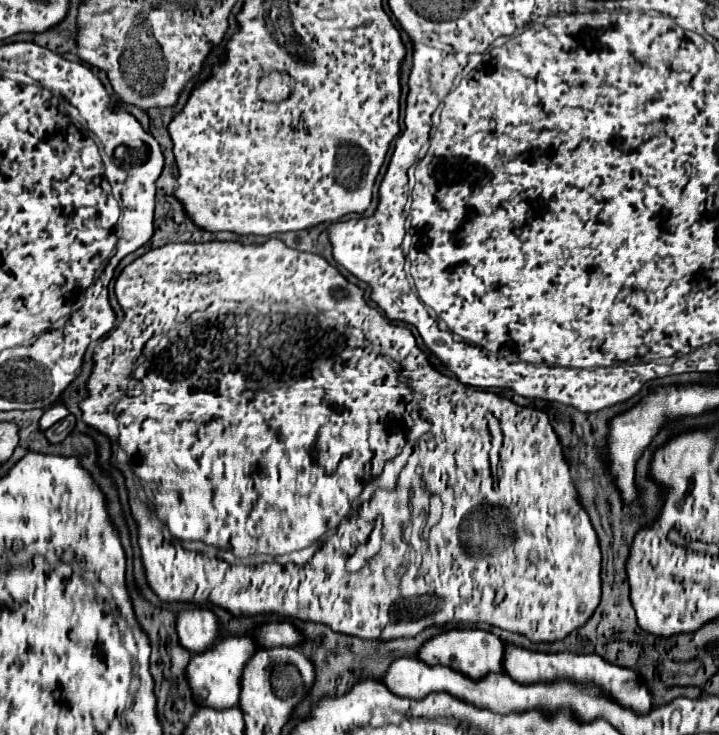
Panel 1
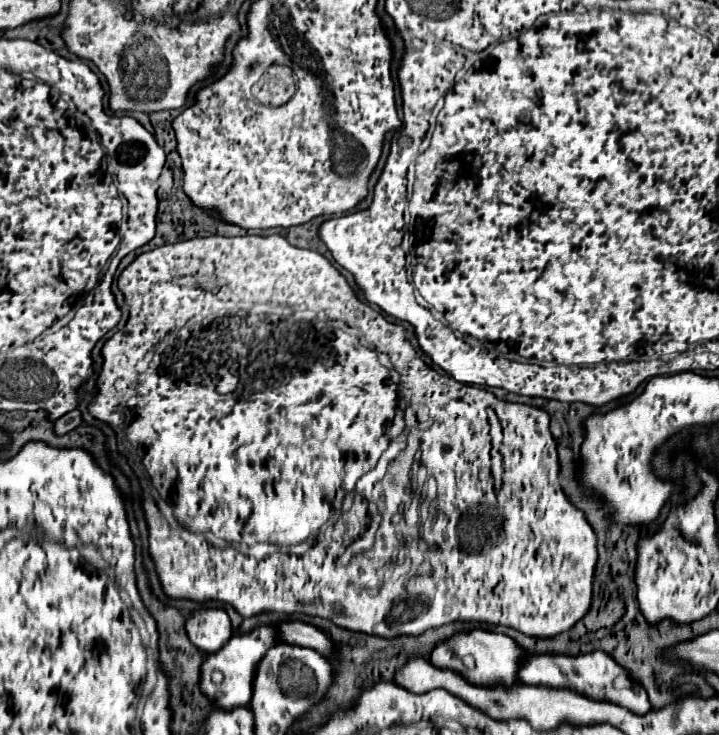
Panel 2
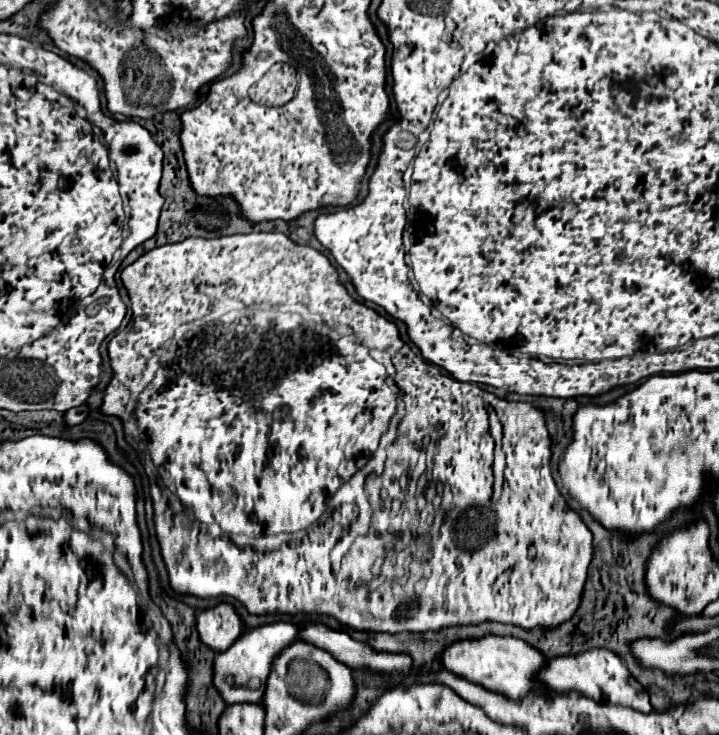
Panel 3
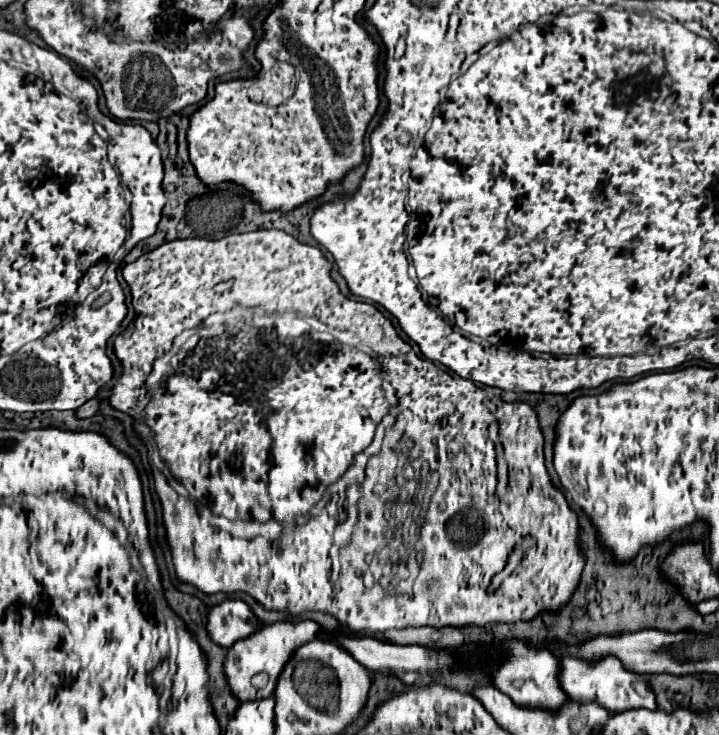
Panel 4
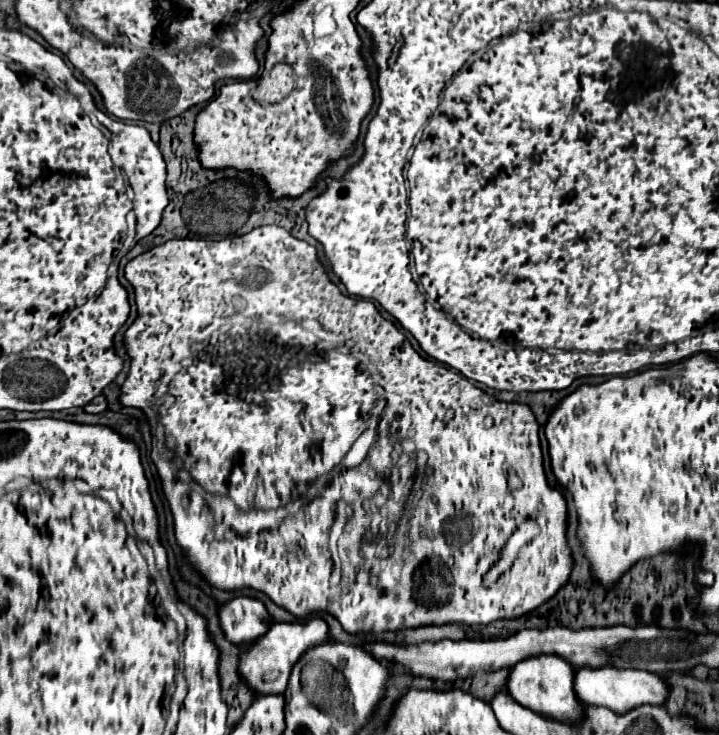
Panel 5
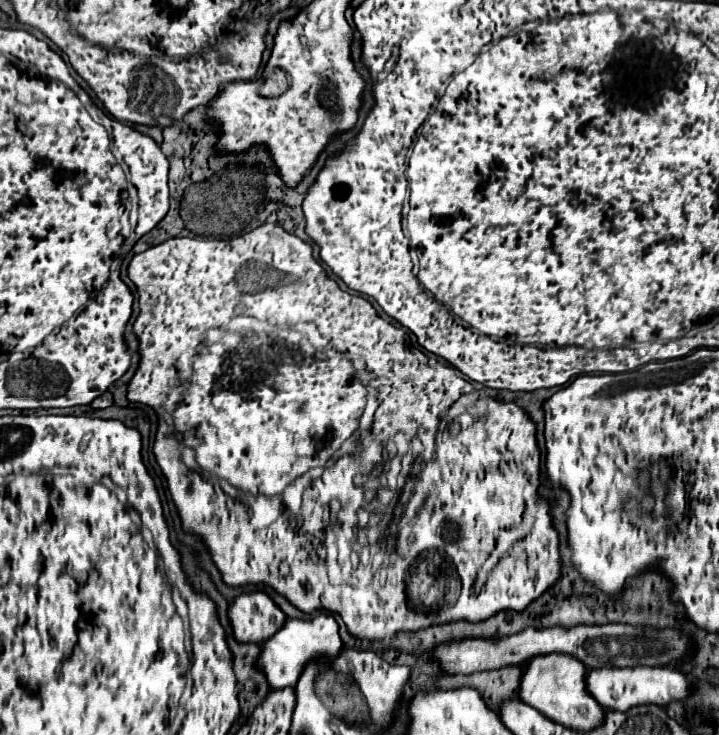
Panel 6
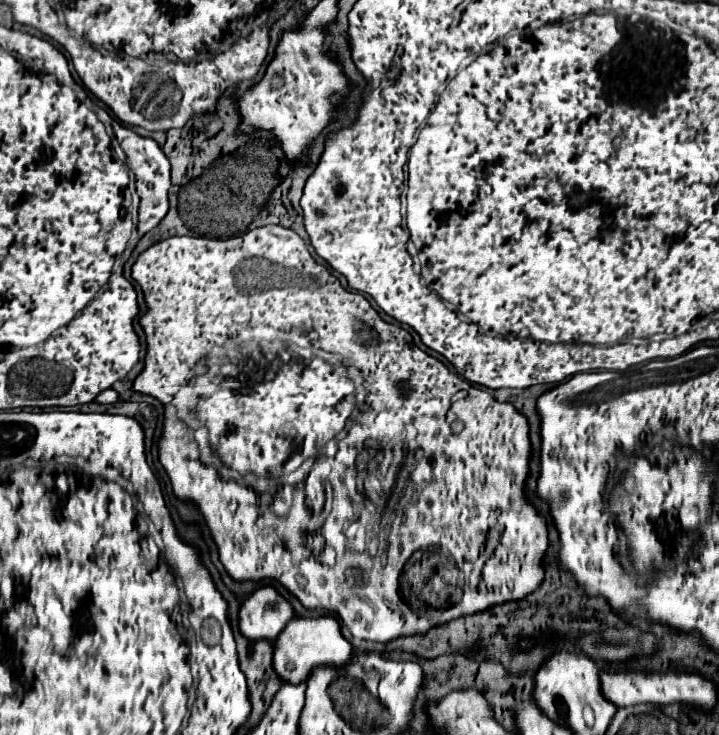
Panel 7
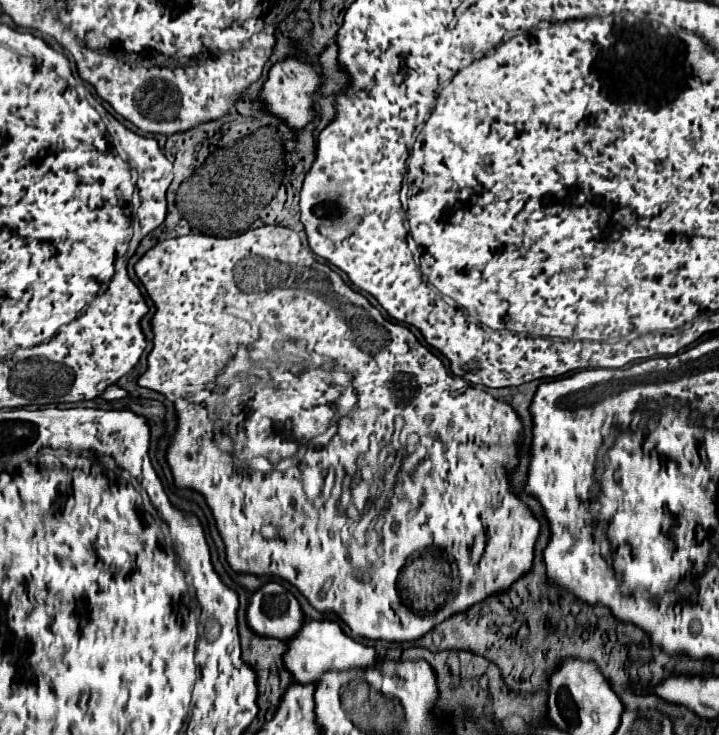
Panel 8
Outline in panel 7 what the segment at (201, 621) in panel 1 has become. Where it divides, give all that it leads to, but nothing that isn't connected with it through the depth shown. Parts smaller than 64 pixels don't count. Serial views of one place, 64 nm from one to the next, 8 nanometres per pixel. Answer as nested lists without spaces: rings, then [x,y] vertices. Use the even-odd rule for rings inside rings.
[[[272,588],[254,590],[240,606],[238,628],[248,640],[276,640],[284,626],[294,618],[290,604]]]

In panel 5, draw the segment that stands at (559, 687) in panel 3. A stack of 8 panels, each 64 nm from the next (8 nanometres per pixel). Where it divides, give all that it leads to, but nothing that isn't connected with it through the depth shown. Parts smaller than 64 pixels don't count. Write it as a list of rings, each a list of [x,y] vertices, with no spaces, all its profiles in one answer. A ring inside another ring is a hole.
[[[576,668],[576,696],[584,700],[584,704],[606,706],[616,714],[624,714],[642,704],[660,706],[668,696],[668,688],[660,674],[642,672],[642,670],[626,670],[626,668]]]

